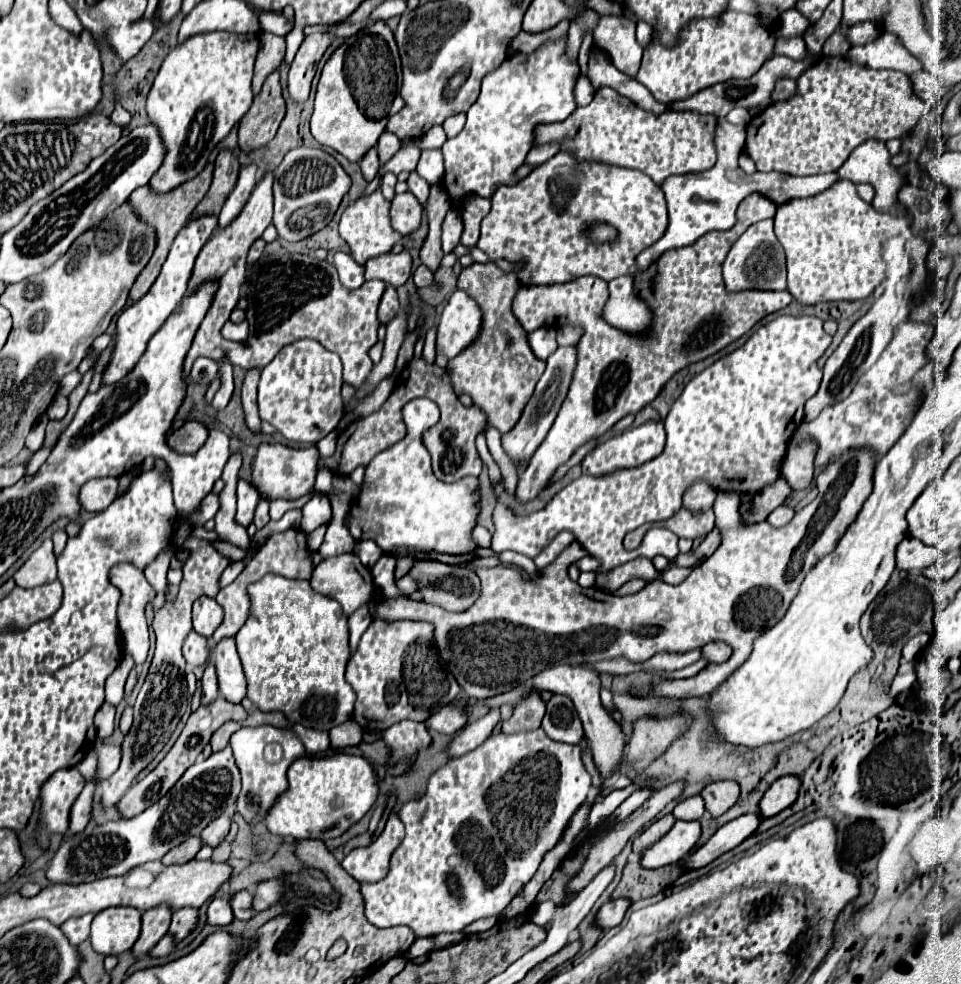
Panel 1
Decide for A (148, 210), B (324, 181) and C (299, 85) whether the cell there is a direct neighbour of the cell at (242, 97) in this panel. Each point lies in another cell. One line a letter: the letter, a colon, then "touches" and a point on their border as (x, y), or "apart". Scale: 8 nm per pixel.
A: touches (179, 184)
B: apart
C: apart

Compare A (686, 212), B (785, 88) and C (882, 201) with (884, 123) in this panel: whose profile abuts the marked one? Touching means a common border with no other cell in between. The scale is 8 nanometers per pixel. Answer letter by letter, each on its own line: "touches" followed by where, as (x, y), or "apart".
A: touches (795, 175)
B: touches (790, 97)
C: touches (856, 147)

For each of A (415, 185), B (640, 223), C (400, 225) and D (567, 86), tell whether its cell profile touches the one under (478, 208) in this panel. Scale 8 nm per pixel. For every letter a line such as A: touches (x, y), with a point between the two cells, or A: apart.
A: apart
B: touches (481, 222)
C: apart
D: touches (474, 196)

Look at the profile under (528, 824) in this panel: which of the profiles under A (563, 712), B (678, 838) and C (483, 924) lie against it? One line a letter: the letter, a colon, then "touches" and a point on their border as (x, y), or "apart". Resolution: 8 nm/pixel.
A: touches (555, 740)
B: apart
C: touches (480, 918)

